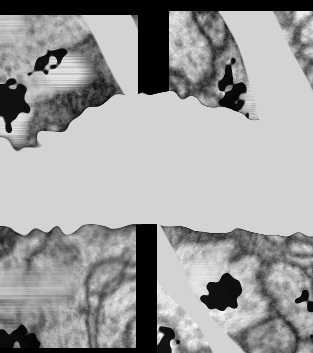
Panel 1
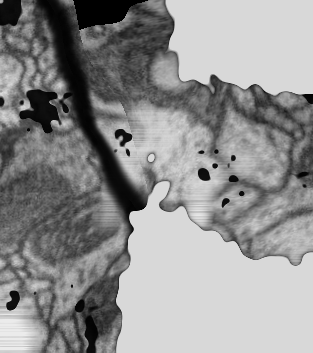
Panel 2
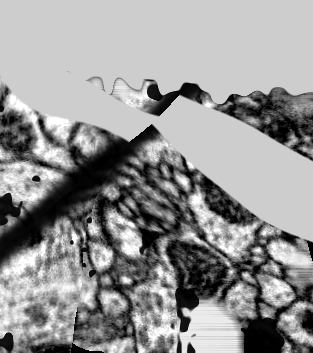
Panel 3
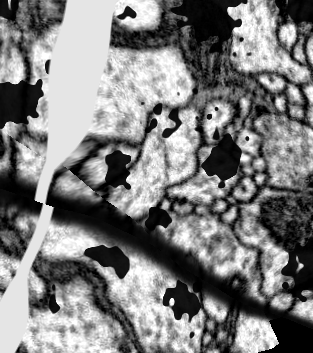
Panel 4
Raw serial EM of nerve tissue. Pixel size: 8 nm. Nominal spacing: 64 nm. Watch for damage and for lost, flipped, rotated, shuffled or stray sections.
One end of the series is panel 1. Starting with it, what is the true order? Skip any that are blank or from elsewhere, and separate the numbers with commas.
1, 4, 2, 3

